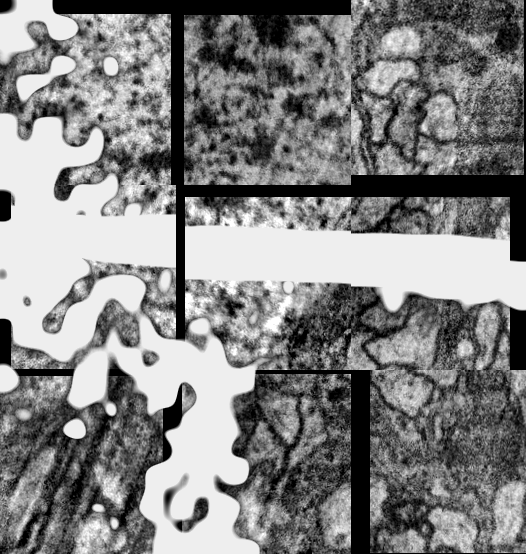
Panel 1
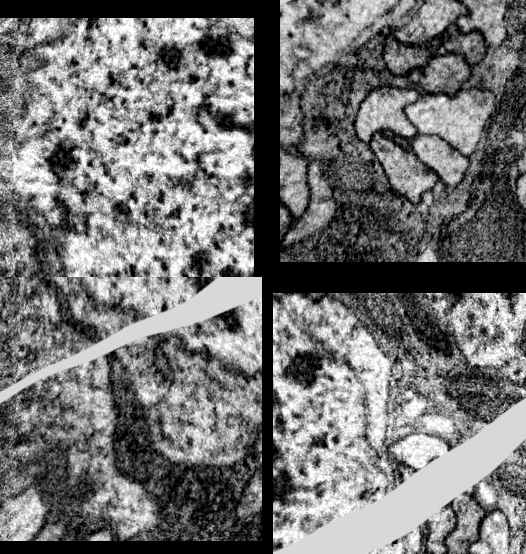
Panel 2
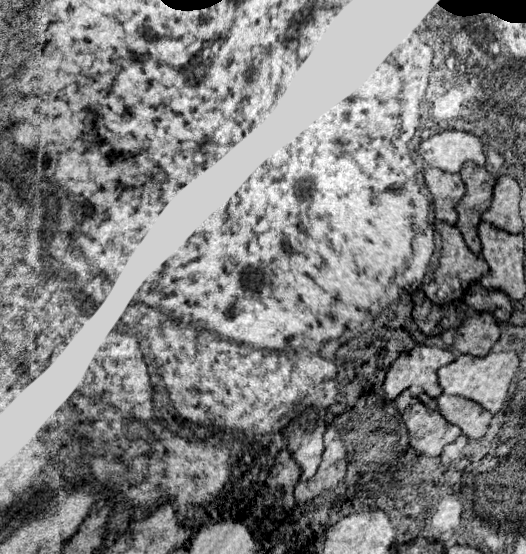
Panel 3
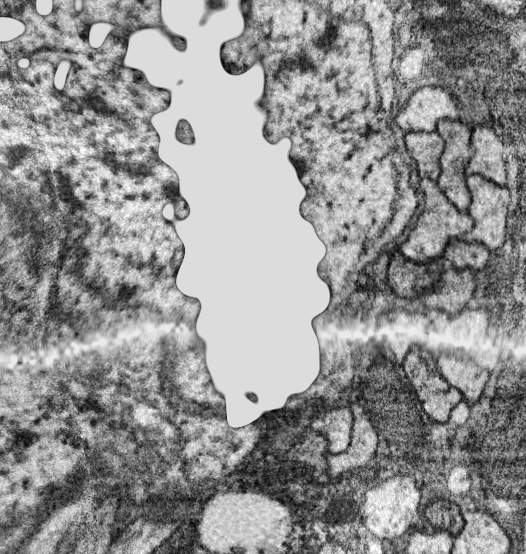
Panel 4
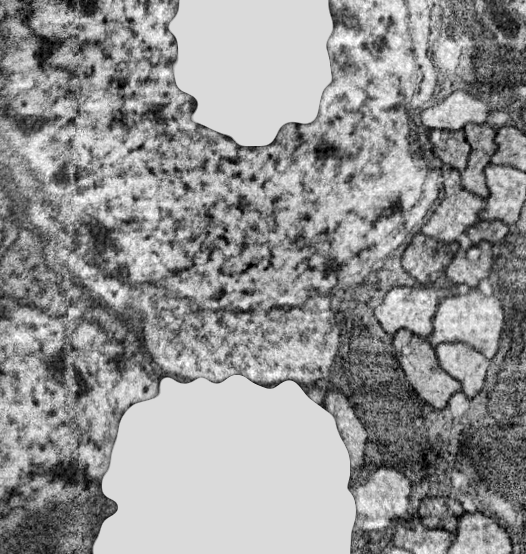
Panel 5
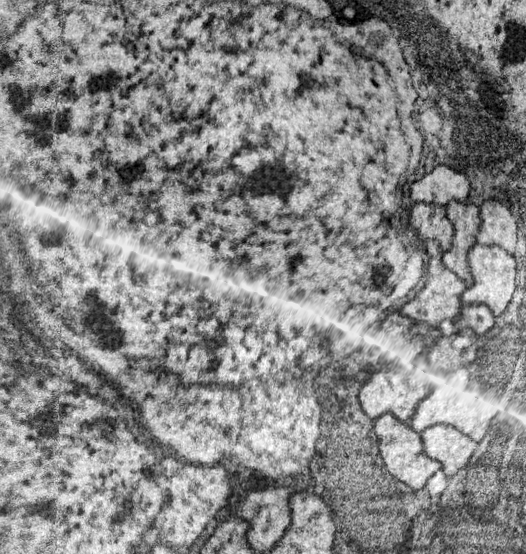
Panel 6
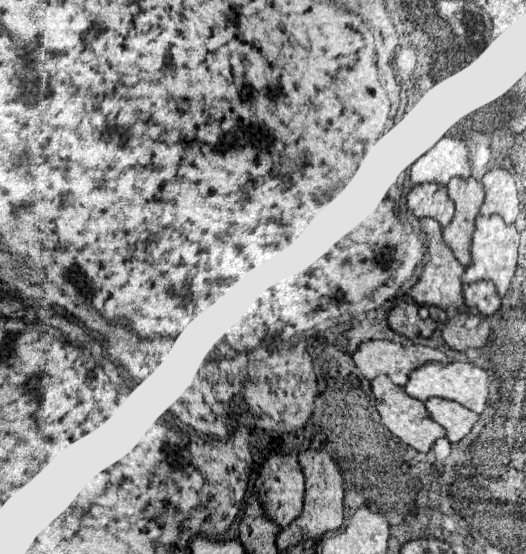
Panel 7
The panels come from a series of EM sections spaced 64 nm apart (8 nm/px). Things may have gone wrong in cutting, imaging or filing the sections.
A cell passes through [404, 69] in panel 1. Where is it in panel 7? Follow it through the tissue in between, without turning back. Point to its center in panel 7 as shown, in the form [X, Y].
[446, 159]

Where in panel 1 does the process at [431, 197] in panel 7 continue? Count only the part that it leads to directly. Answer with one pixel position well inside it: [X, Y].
[381, 109]

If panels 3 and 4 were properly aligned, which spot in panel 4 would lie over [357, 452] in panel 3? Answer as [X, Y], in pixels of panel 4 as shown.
[384, 417]

